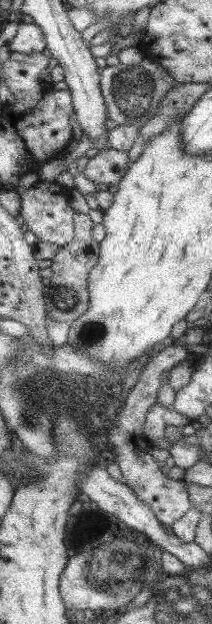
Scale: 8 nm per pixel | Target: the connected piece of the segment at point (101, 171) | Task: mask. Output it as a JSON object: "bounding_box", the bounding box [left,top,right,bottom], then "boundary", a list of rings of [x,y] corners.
{"bounding_box":[83,149,128,186],"boundary":[[[116,149],[101,150],[95,157],[89,159],[83,174],[92,182],[117,186],[128,168],[127,155],[128,152]]]}

